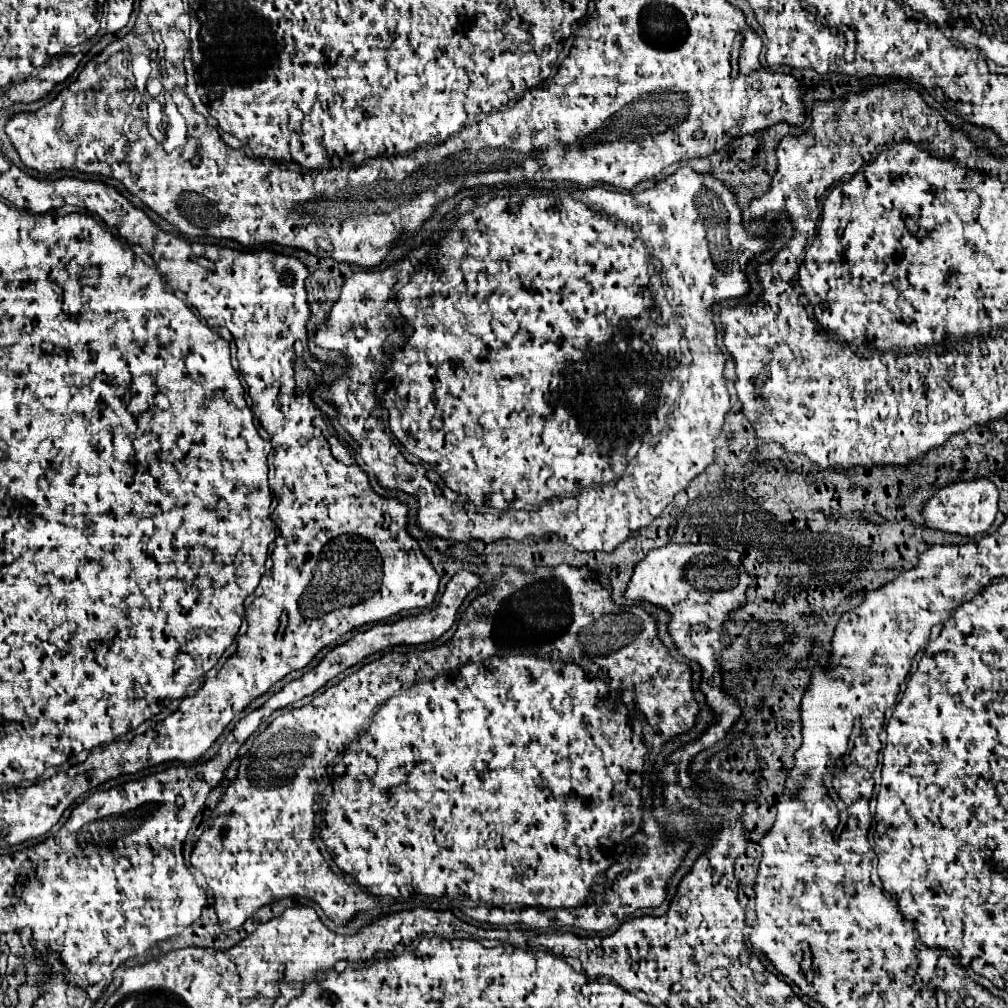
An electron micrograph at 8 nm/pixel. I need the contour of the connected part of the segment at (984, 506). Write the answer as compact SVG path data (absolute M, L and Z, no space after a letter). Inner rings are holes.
M988 478L976 480L958 480L942 488L936 496L932 496L924 506L924 520L930 528L954 532L962 536L974 536L986 532L998 514L998 488Z

